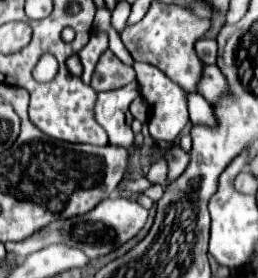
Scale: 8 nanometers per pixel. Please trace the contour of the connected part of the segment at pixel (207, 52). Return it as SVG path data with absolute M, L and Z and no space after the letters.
M200 39L196 43L196 51L198 51L198 57L206 65L216 65L216 41L214 39Z

